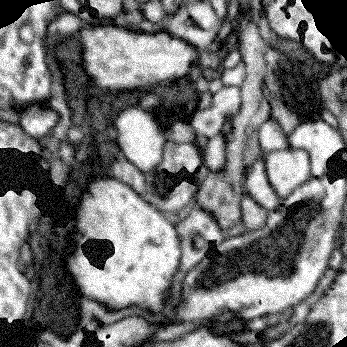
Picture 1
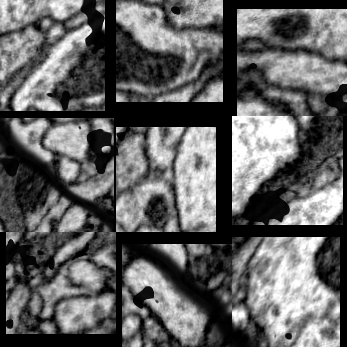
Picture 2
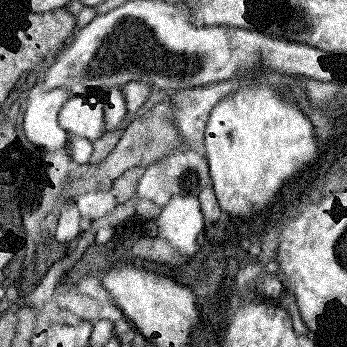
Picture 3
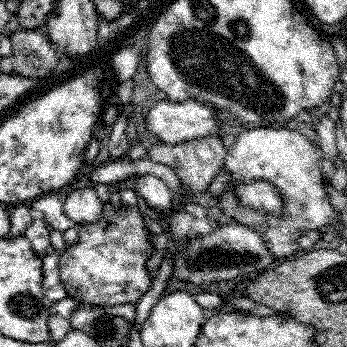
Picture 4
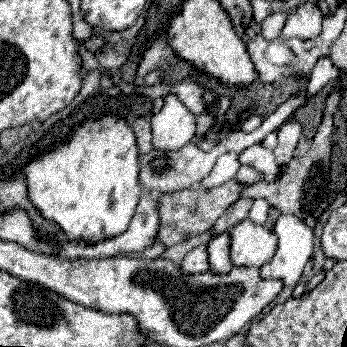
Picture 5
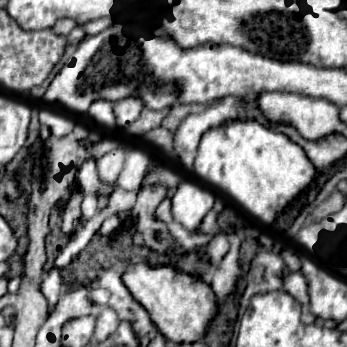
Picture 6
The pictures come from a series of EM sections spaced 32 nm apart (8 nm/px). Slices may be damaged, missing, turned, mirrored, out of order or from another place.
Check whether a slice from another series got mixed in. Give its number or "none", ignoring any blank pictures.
4

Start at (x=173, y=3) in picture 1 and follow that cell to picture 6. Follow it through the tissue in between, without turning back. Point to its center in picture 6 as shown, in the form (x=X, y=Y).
(x=77, y=333)

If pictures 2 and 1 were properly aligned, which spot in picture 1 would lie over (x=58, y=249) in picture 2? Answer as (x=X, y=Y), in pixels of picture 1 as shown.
(x=230, y=28)

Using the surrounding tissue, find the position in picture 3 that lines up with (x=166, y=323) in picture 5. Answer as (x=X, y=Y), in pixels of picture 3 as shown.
(x=157, y=25)

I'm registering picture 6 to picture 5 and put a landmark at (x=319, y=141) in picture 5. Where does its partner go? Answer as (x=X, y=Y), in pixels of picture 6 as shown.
(x=42, y=216)

